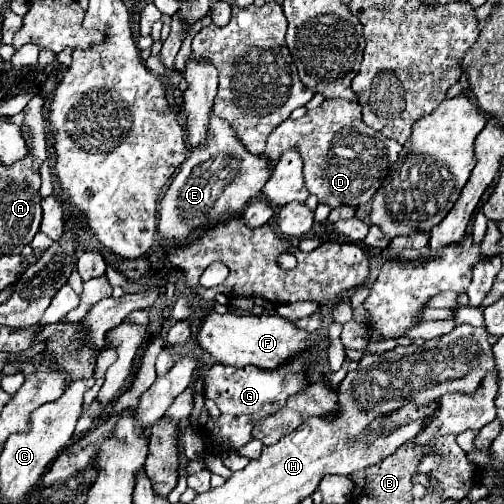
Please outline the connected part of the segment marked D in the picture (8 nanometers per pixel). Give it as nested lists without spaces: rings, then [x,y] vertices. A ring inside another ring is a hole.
[[[326,99],[318,109],[308,111],[304,117],[282,121],[282,125],[278,125],[270,133],[264,157],[272,165],[276,165],[278,157],[286,149],[298,149],[298,153],[304,159],[304,179],[306,179],[308,193],[316,195],[318,201],[328,205],[328,207],[340,207],[340,205],[360,207],[372,199],[372,195],[376,193],[376,189],[384,181],[386,171],[390,169],[390,165],[396,161],[398,153],[402,151],[400,143],[396,143],[396,141],[384,137],[382,133],[370,129],[368,125],[364,125],[360,119],[362,117],[360,113],[362,113],[362,105],[358,105],[358,103],[352,103],[346,99]]]

